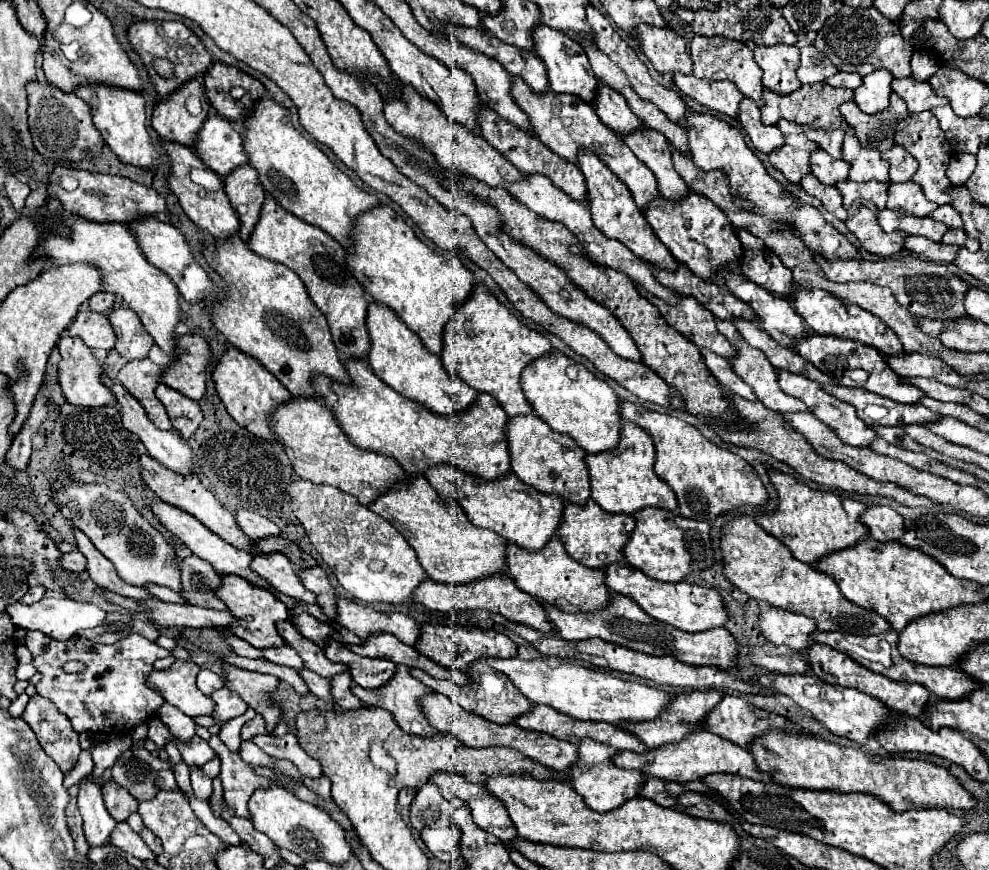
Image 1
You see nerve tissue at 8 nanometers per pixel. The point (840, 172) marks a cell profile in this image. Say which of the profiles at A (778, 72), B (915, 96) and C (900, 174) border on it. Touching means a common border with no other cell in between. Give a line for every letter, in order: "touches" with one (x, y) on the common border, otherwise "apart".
A: apart
B: apart
C: apart

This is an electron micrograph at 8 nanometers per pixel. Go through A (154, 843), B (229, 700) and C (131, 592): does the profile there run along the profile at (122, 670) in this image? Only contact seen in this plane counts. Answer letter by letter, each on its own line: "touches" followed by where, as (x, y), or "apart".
A: apart
B: apart
C: apart

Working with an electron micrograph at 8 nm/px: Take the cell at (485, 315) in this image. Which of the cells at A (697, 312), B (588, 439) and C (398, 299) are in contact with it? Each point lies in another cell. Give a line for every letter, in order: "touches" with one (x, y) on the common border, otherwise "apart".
A: apart
B: touches (520, 382)
C: touches (454, 314)

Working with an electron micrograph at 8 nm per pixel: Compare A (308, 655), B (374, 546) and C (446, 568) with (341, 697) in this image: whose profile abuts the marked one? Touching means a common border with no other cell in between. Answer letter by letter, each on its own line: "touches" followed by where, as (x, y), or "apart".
A: touches (338, 674)
B: apart
C: apart

